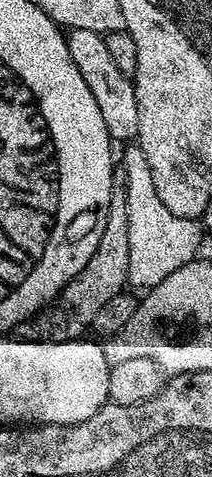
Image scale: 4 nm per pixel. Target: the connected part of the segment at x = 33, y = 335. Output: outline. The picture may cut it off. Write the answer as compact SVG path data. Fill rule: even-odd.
M119 183L112 184L109 215L105 219L105 231L101 231L101 243L97 243L97 251L93 251L89 263L85 263L83 270L63 288L50 307L19 324L17 333L22 340L78 341L86 334L83 333L86 329L94 326L95 316L107 306L109 299L124 292L129 271L128 196L128 190L123 190Z

